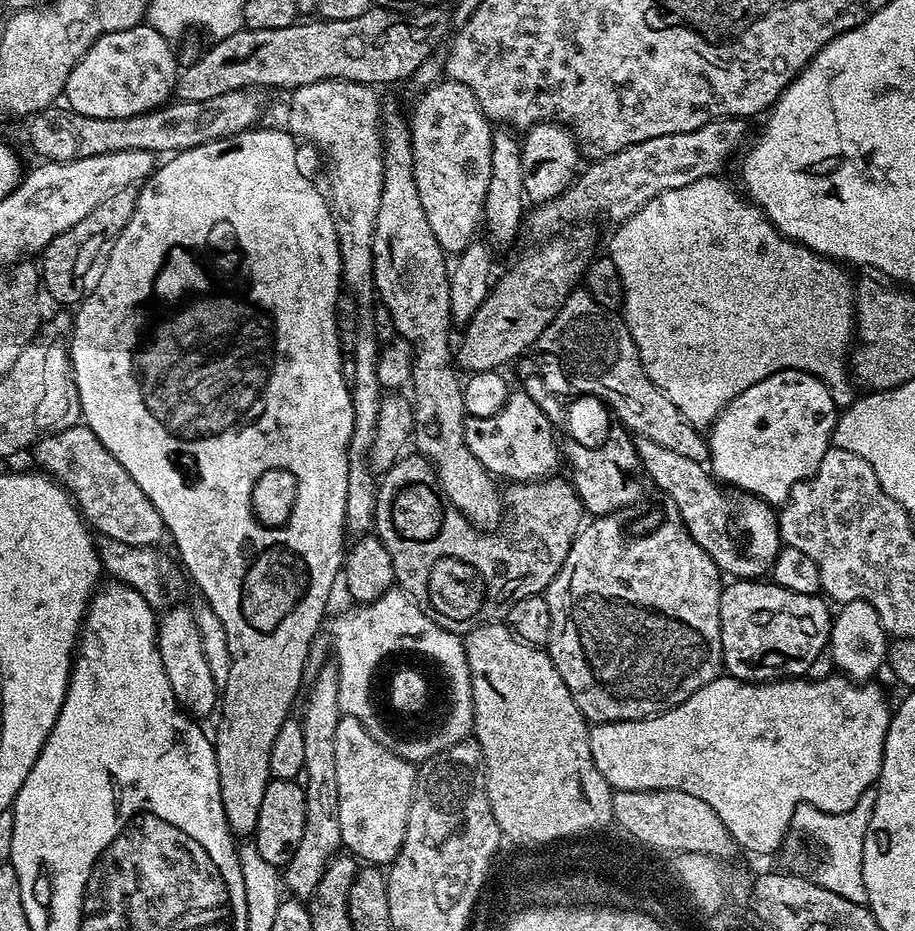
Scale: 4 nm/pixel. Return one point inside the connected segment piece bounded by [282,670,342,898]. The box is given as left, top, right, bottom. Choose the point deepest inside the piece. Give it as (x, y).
(320, 842)

